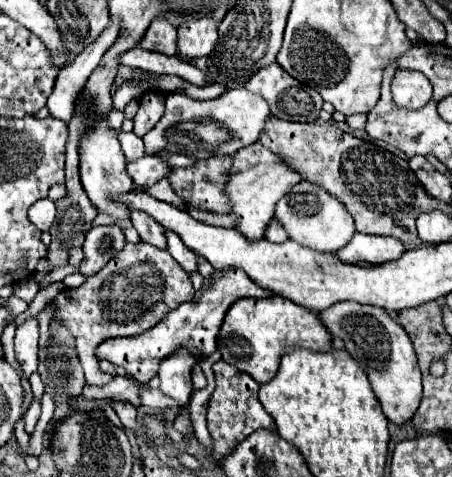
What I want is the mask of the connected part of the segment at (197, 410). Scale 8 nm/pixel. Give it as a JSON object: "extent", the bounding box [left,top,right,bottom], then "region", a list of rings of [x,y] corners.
{"extent":[190,350,221,449],"region":[[[216,350],[207,357],[205,363],[200,362],[200,366],[207,379],[207,387],[204,389],[196,389],[190,397],[190,421],[192,421],[192,427],[194,427],[194,433],[200,441],[200,445],[204,449],[210,449],[210,433],[206,429],[206,403],[210,399],[215,389],[215,375],[212,370],[212,366],[215,362],[221,359],[220,351]]]}

